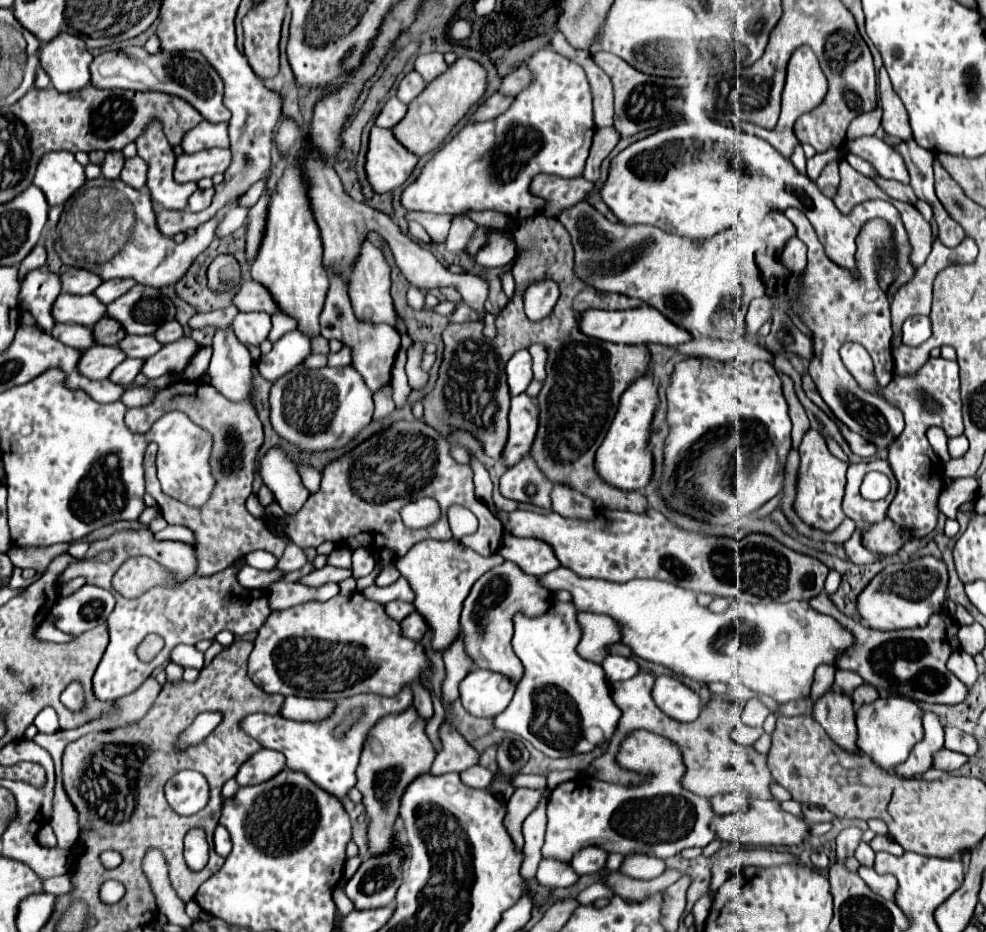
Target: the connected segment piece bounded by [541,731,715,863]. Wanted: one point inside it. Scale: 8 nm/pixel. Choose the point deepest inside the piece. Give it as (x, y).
(661, 818)

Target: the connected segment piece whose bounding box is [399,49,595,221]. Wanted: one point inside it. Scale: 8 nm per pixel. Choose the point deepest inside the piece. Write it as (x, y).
(548, 129)

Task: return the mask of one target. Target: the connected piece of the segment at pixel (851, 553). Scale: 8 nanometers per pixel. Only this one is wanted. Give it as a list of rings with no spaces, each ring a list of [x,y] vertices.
[[[857,527],[855,533],[851,535],[851,539],[843,543],[843,547],[845,547],[847,559],[849,559],[851,563],[857,563],[857,565],[871,565],[871,563],[879,561],[883,555],[869,551],[869,549],[863,545],[861,535],[863,535],[863,527]]]

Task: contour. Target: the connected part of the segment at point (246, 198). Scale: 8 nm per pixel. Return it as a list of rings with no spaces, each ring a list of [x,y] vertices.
[[[259,181],[259,183],[255,183],[255,185],[253,185],[253,187],[251,187],[243,197],[241,197],[239,205],[241,205],[241,207],[253,207],[253,205],[257,203],[257,199],[261,197],[265,183],[267,183],[267,181]]]

